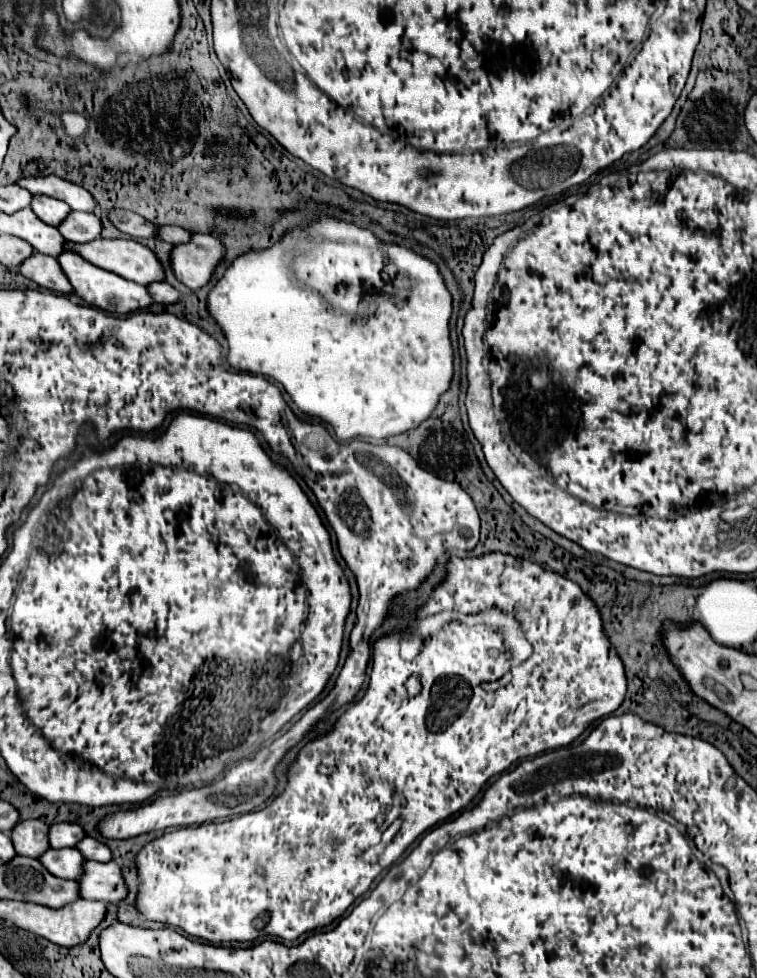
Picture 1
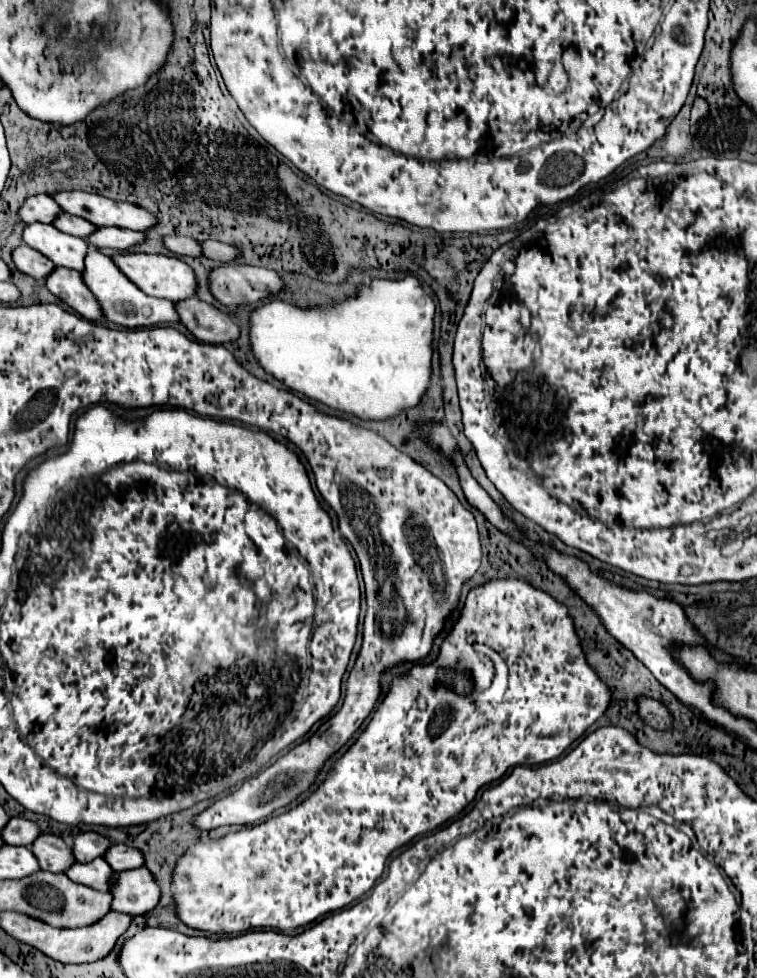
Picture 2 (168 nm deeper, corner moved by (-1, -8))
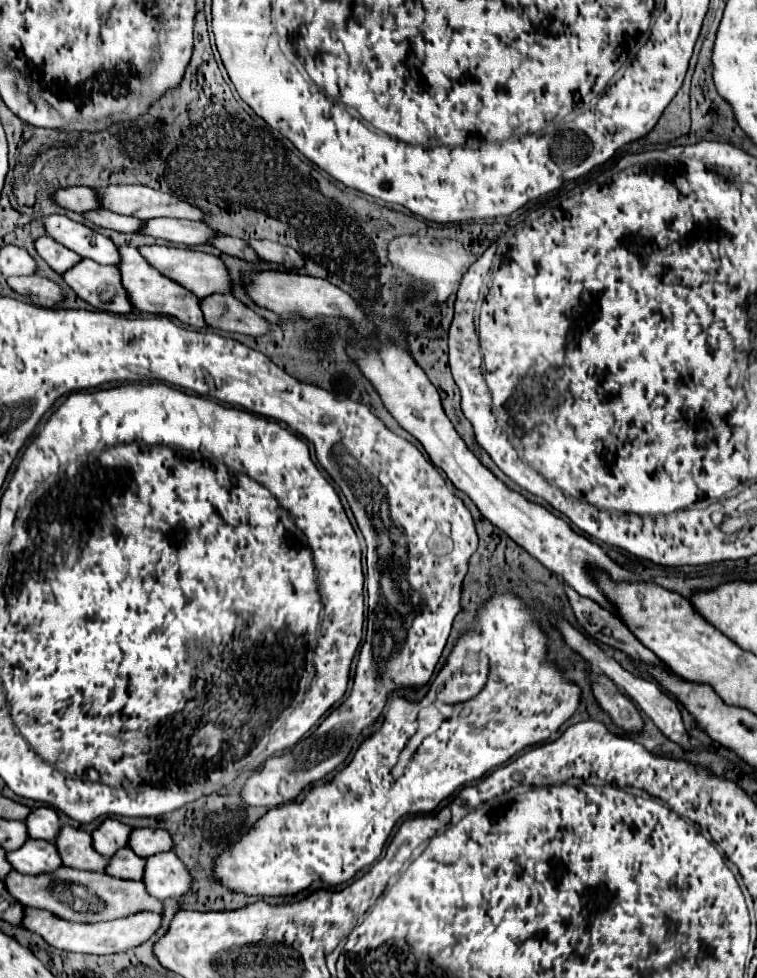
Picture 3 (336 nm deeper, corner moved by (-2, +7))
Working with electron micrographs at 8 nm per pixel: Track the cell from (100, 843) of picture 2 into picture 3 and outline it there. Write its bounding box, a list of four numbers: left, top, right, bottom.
[93,820,133,858]

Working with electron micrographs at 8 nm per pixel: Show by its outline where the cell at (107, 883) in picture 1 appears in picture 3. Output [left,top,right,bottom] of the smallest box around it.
[143,852,193,900]

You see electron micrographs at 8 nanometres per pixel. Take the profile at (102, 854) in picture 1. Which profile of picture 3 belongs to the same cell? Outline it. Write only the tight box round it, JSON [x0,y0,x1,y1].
[129,828,173,858]

